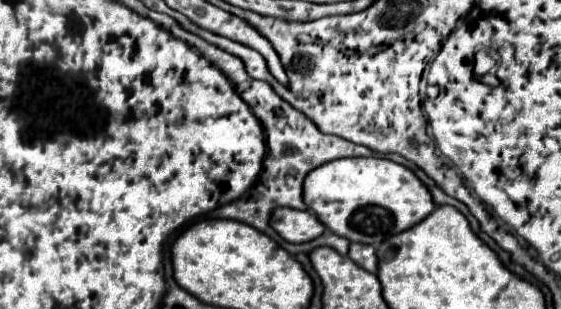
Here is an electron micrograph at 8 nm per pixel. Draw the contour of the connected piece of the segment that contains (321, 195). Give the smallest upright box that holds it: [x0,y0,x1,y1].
[303,157,435,247]

